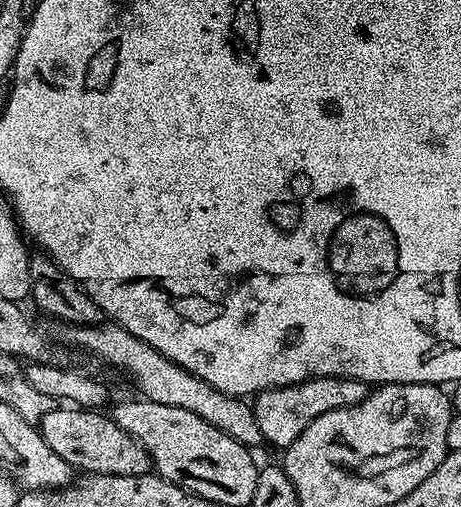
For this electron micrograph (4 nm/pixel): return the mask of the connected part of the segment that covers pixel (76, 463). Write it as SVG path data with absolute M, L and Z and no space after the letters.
M65 405L54 409L41 418L39 430L41 436L81 473L94 475L147 475L151 471L151 462L147 449L119 425L108 414L97 409L74 409Z

